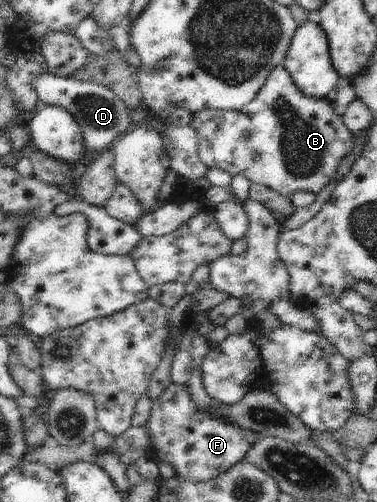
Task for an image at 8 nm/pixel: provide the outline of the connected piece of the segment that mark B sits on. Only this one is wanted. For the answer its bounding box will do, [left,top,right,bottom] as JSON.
[191,64,355,198]

